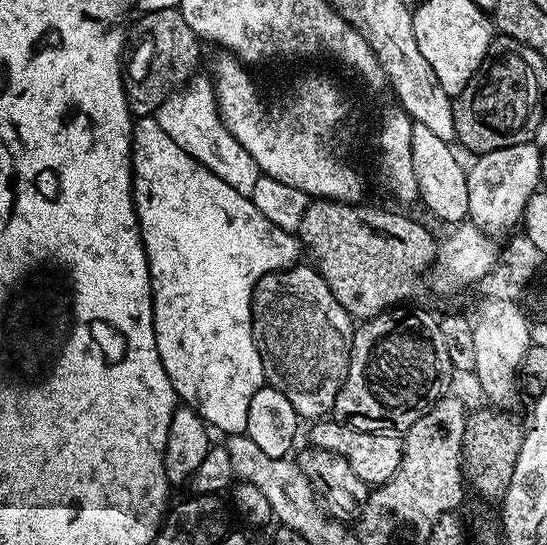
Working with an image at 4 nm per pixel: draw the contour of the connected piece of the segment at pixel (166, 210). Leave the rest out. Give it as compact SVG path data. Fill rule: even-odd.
M154 116L140 117L134 122L131 130L131 176L133 178L133 192L135 194L135 214L139 217L139 233L143 236L143 249L147 252L147 265L151 269L151 292L157 295L157 301L163 305L187 305L190 301L195 301L195 313L162 313L162 311L155 314L155 341L157 342L157 351L159 352L159 358L161 363L165 367L165 371L169 375L169 379L173 383L175 388L176 398L180 402L186 403L190 408L194 409L204 422L212 430L220 429L223 435L243 435L246 434L246 419L249 416L249 403L253 399L253 395L258 391L265 383L263 376L263 359L258 347L255 346L255 338L251 336L251 296L253 295L253 287L257 283L259 277L264 277L267 273L275 273L279 269L290 269L292 265L296 264L300 260L299 249L301 253L301 245L298 240L292 234L281 231L277 227L273 227L273 223L269 223L269 219L265 219L265 215L261 215L261 211L257 211L257 207L252 203L250 196L246 193L238 193L233 191L233 187L229 187L229 183L225 183L225 179L221 179L213 171L209 171L201 164L197 159L193 159L185 151L181 151L181 147L177 147L177 143L173 143L173 139L169 139L169 135L165 135L165 131L161 131L161 127L155 122Z

